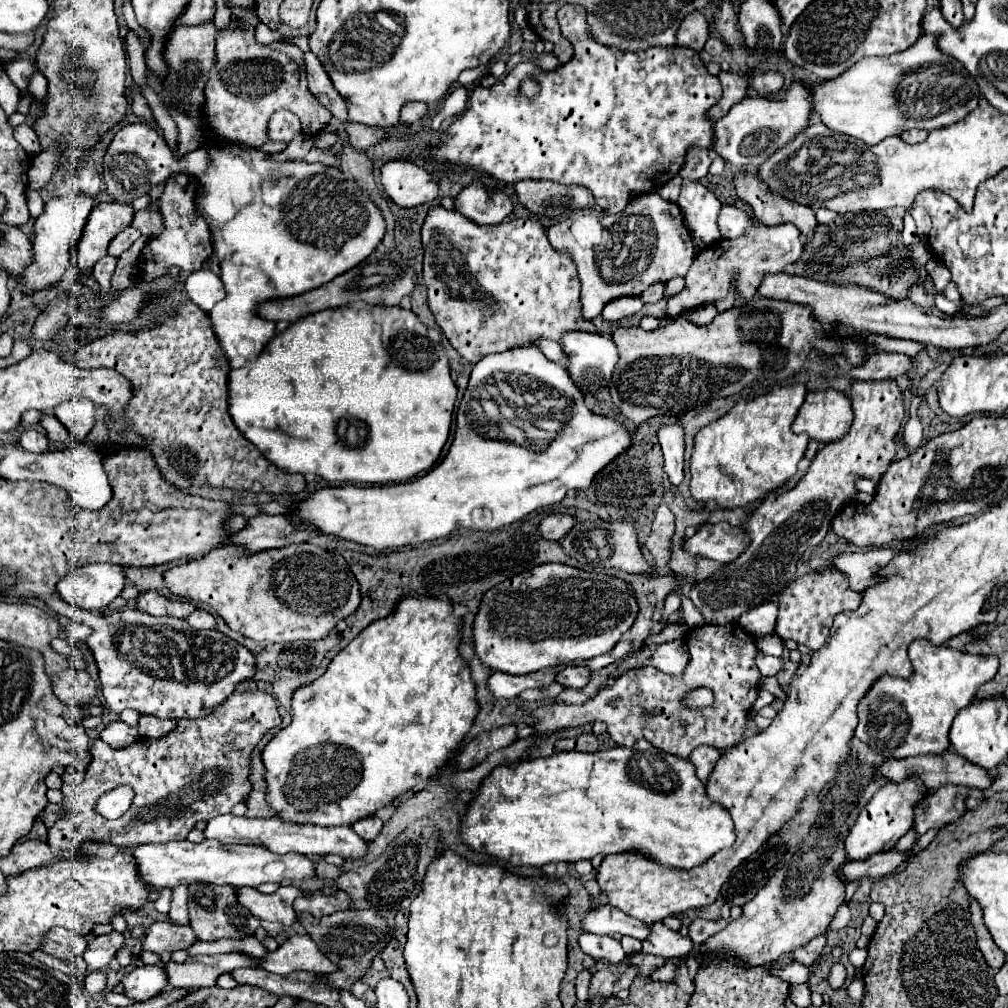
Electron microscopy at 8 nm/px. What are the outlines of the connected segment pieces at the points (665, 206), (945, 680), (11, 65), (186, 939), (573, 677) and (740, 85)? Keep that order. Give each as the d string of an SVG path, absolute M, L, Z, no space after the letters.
M640 194L640 196L632 198L632 202L622 210L622 214L612 216L612 214L602 212L600 224L602 224L602 232L586 230L580 236L582 240L570 234L570 228L566 222L560 222L560 224L554 224L548 228L548 238L550 238L552 246L558 250L570 252L578 266L578 274L580 274L580 282L582 282L582 314L588 320L600 316L604 304L608 304L610 300L622 298L622 296L640 296L650 284L654 284L658 280L668 282L670 278L686 276L688 268L692 266L694 242L692 242L690 232L684 226L680 208L674 202L660 198L660 194Z
M914 640L908 646L908 654L914 666L910 678L878 678L874 686L870 686L870 694L862 698L858 704L858 726L854 736L866 742L874 752L884 758L908 758L920 754L942 754L948 746L948 732L954 716L974 700L974 694L980 684L990 682L998 672L998 658L994 656L972 656L966 652L958 652L950 646L934 646L928 640Z
M12 60L4 68L6 68L10 80L14 82L14 86L18 86L18 90L24 92L28 88L28 80L30 80L32 72L36 70L36 64L24 62L24 60Z
M154 922L144 936L144 950L154 954L174 952L174 950L188 950L196 942L196 934L190 926L178 926L172 922Z
M566 666L556 676L556 682L564 684L564 686L570 686L570 688L576 688L576 690L582 690L588 684L590 676L592 676L592 672L586 666Z
M720 72L718 80L722 82L724 88L724 96L708 110L708 118L710 122L722 118L734 104L738 104L740 100L746 98L746 90L748 90L748 82L744 76L734 74L734 72Z

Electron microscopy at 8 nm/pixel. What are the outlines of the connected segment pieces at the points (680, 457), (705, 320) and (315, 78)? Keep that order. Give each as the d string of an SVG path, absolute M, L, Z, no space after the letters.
M664 426L658 432L658 440L664 452L664 470L668 480L678 486L682 482L682 468L684 468L684 430L682 426Z
M704 302L698 310L690 310L690 314L686 314L686 318L698 326L704 326L704 324L710 324L712 318L718 314L716 310L716 304L714 302Z
M304 52L304 64L306 64L306 80L308 88L316 94L318 102L324 104L334 118L338 118L342 124L348 122L348 112L346 112L346 100L334 90L326 70L322 68L320 60L312 52Z

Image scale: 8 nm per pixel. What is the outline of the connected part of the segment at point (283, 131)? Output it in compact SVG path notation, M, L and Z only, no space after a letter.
M278 110L272 116L270 126L268 126L270 140L278 140L278 142L290 142L300 132L302 132L302 124L300 124L298 116L288 110Z

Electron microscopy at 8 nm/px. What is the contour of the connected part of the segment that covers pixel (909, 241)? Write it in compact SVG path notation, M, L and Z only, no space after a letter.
M907 212L904 216L902 238L905 246L910 246L915 242L920 241L916 234L915 221L909 212Z

